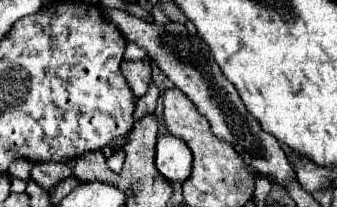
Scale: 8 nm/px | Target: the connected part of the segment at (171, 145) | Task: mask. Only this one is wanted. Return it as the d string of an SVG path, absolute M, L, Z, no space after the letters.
M159 135L155 167L167 181L185 181L191 175L191 151L171 135Z

